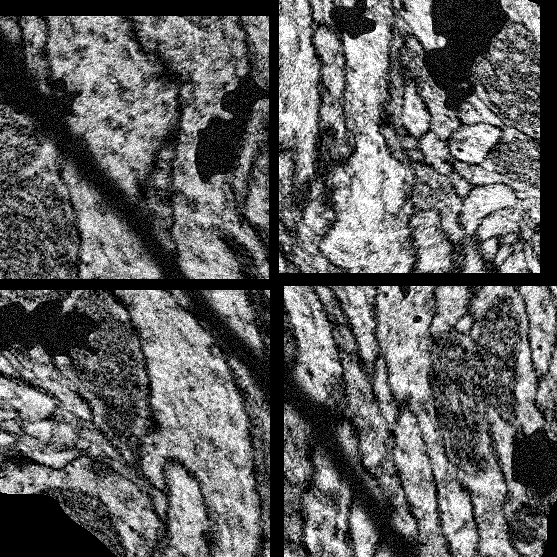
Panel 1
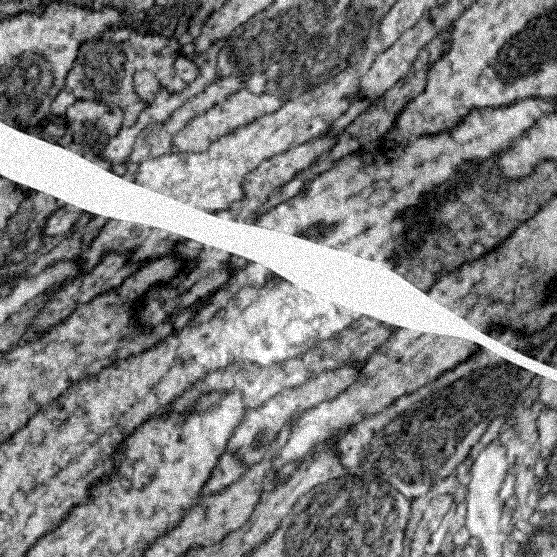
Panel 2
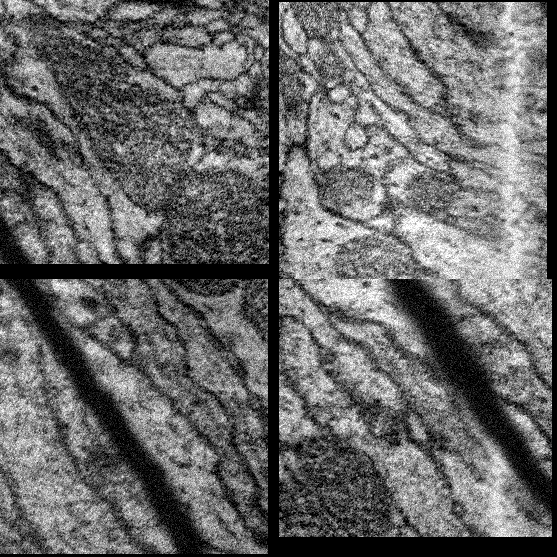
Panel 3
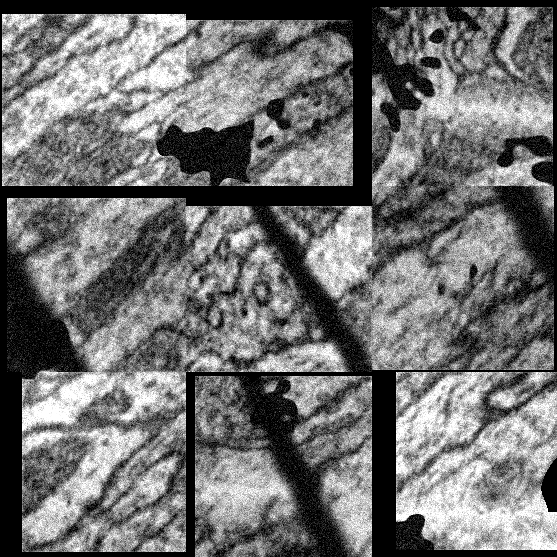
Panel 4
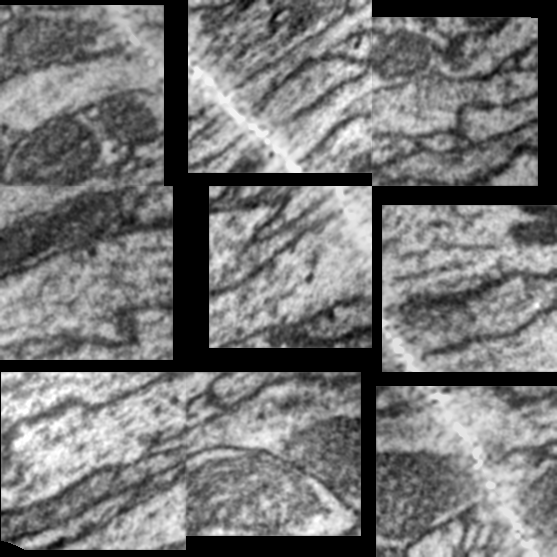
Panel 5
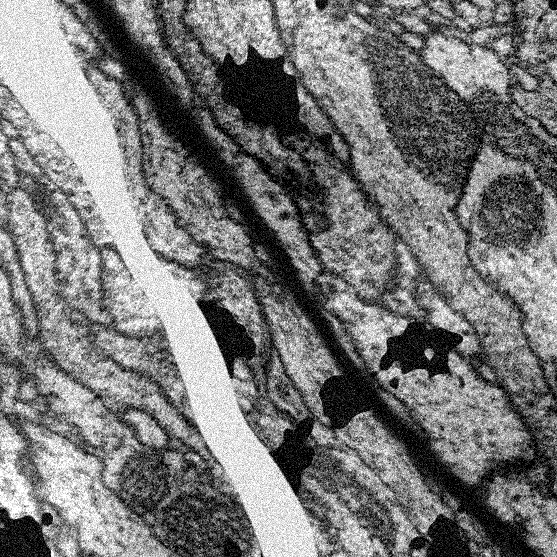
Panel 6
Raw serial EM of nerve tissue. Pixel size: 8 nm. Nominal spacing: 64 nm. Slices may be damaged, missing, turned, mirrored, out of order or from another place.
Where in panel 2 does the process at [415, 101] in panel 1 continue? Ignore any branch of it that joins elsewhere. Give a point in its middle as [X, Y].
[58, 223]

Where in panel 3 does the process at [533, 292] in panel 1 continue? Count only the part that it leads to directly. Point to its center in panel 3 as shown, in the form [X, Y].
[294, 33]

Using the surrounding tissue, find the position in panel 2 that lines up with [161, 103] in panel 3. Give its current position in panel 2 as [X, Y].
[455, 457]

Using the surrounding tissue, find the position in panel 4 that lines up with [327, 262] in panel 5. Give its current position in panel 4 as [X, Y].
[481, 259]

